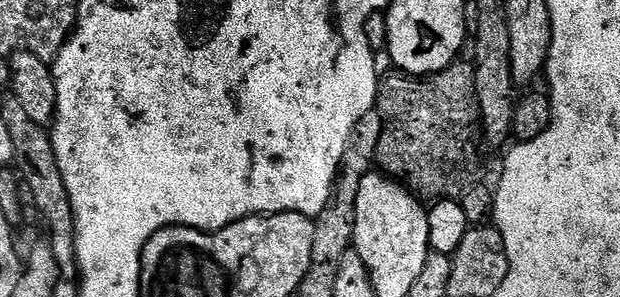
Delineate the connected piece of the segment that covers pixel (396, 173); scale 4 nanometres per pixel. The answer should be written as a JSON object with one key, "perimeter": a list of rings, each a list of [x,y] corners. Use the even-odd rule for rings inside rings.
{"perimeter":[[[458,60],[437,74],[410,76],[393,72],[390,78],[382,77],[375,109],[383,120],[376,165],[388,177],[400,182],[410,194],[421,200],[457,200],[467,188],[478,185],[483,131],[472,61]]]}

